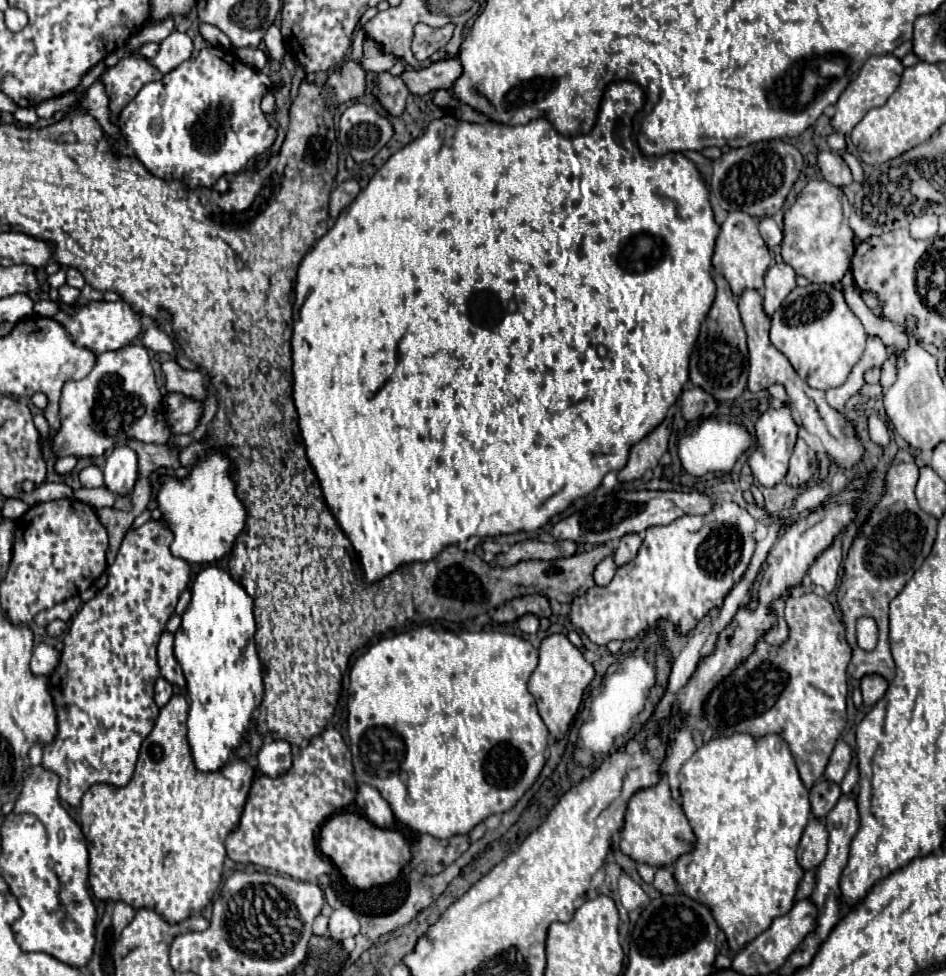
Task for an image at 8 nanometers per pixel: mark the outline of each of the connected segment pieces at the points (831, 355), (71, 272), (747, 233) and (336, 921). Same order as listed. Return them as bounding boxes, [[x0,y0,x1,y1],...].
[[772,284,866,390],[66,268,84,288],[712,210,770,298],[328,905,360,940]]

